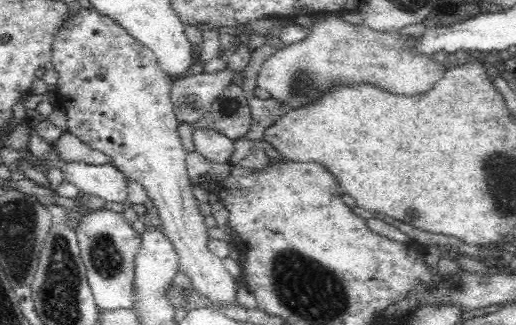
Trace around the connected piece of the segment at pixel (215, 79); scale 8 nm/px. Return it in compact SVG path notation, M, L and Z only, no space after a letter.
M240 47L238 50L228 58L229 68L223 71L218 71L214 73L201 72L198 74L190 75L185 79L176 79L170 84L170 100L172 101L172 106L174 109L174 118L179 126L191 125L198 123L202 120L204 114L206 114L216 98L218 98L219 93L223 88L226 88L230 84L231 79L237 76L239 72L244 68L244 64L248 62L248 54L250 50Z

